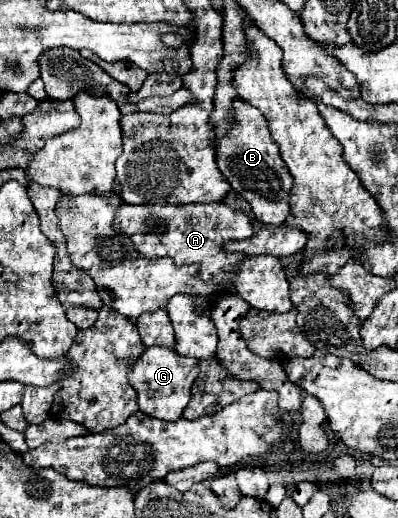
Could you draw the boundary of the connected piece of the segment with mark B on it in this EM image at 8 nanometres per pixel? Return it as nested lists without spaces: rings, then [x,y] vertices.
[[[237,99],[235,119],[237,119],[237,127],[233,127],[217,145],[215,157],[219,163],[219,171],[231,183],[231,187],[249,201],[255,217],[261,223],[279,227],[285,223],[287,215],[291,213],[289,195],[293,187],[293,177],[279,155],[277,143],[271,139],[267,119],[263,117],[263,113],[251,107],[249,103]]]

